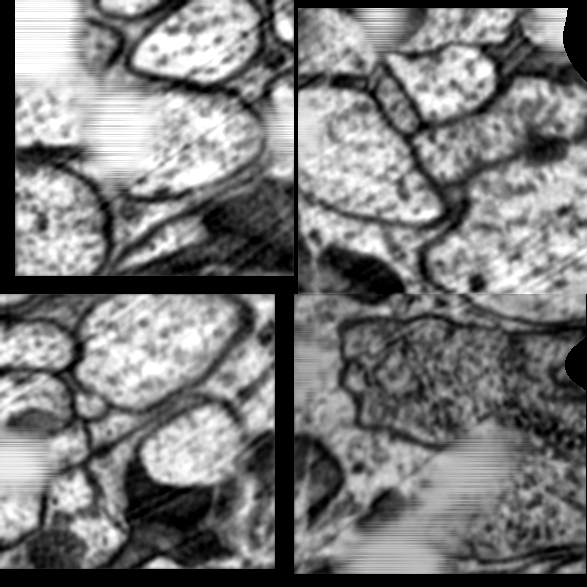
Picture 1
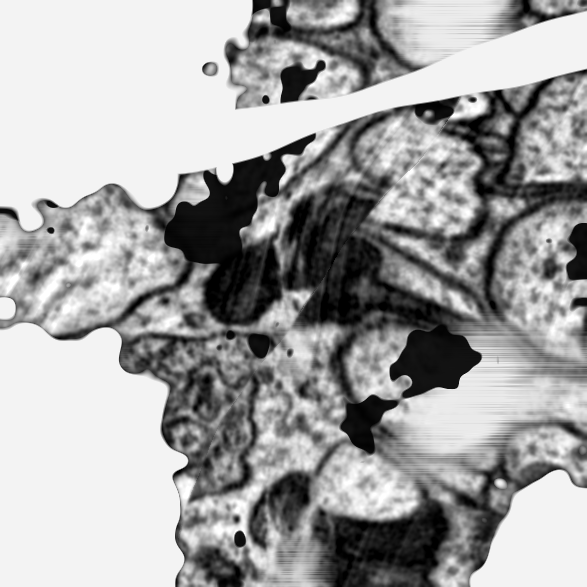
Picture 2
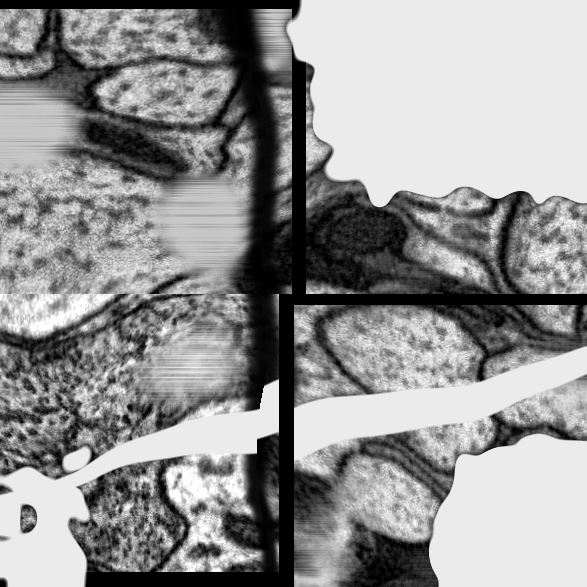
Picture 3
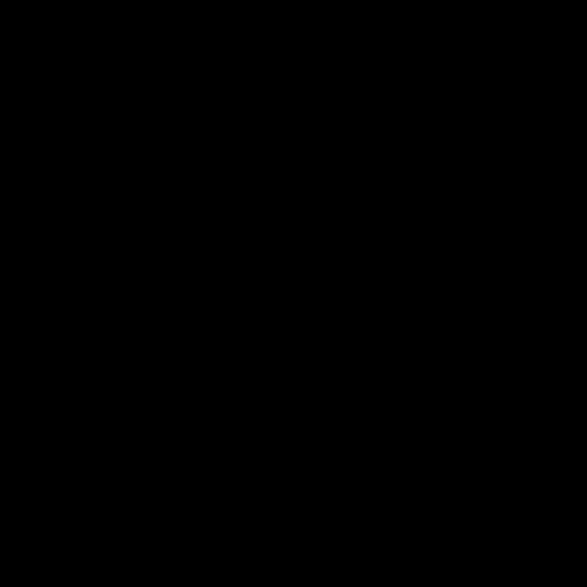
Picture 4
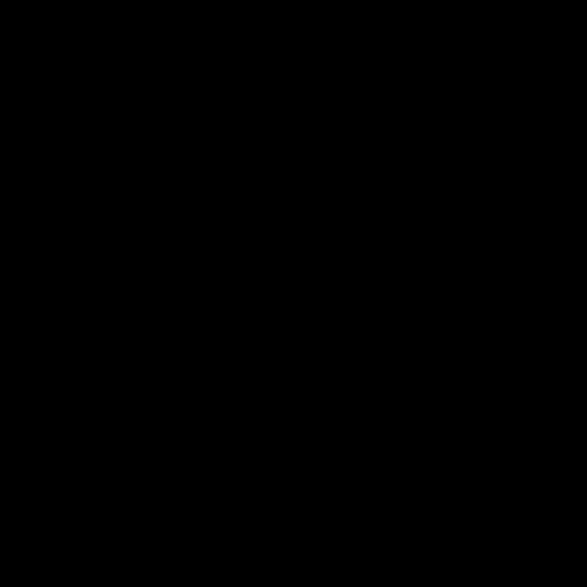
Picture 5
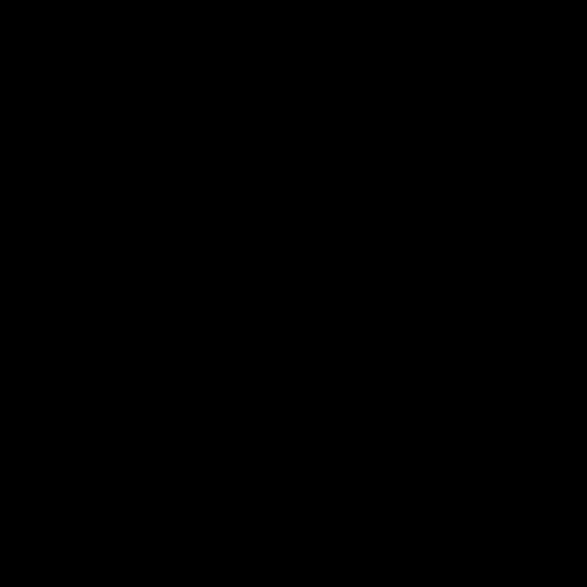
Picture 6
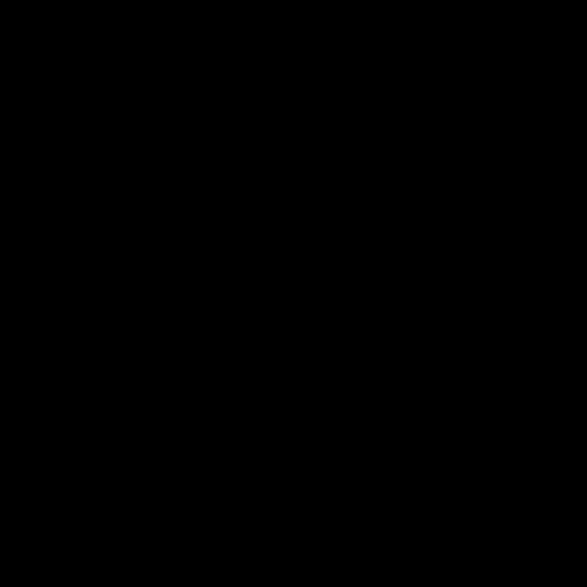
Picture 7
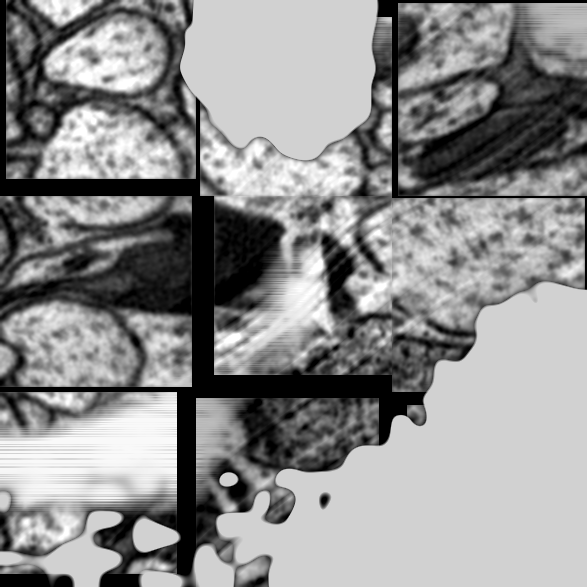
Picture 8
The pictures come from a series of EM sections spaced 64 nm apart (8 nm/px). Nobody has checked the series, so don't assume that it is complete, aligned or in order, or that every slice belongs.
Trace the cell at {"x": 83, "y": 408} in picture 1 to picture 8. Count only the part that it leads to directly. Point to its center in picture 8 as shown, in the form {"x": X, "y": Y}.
{"x": 34, "y": 418}

